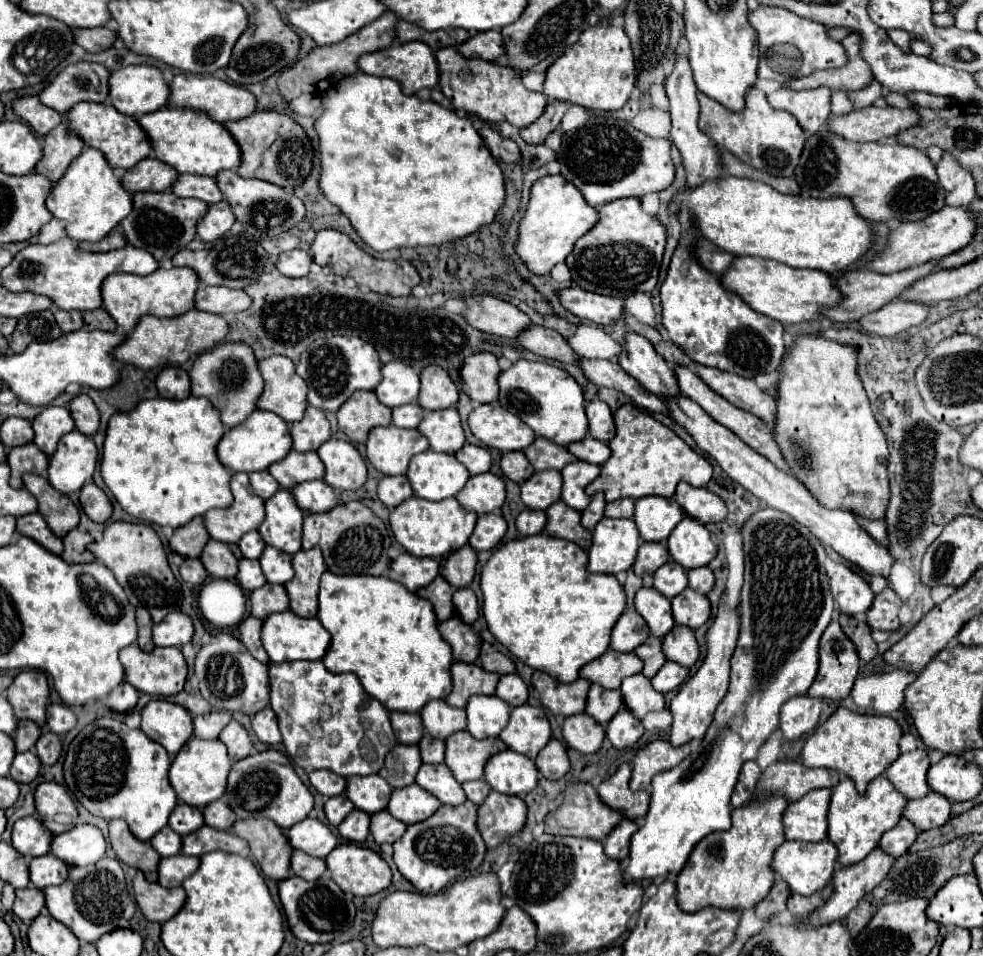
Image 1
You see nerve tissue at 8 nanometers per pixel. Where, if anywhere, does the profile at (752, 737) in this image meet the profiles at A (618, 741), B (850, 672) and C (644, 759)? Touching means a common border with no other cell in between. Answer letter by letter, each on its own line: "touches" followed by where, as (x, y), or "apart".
A: apart
B: touches (818, 658)
C: touches (671, 768)

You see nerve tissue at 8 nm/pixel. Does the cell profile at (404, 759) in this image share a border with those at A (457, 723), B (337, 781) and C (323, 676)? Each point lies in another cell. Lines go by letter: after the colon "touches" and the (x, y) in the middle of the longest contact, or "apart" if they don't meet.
A: apart
B: apart
C: touches (385, 757)

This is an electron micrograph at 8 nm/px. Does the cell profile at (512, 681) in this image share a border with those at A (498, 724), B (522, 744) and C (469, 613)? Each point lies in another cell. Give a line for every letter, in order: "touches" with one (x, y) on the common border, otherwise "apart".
A: touches (503, 701)
B: touches (518, 705)
C: apart

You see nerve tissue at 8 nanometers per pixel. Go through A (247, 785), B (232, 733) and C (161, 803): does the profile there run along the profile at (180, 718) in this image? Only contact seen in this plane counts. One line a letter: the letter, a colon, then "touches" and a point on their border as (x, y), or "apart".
A: apart
B: apart
C: touches (156, 742)

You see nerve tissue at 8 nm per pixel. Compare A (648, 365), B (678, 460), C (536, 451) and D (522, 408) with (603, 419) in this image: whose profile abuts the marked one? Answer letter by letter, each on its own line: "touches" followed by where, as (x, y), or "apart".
A: apart
B: touches (614, 426)
C: apart
D: touches (586, 417)

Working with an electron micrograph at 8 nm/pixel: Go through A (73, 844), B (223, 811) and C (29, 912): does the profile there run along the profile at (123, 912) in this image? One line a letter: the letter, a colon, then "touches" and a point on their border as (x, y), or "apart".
A: touches (89, 864)
B: apart
C: touches (45, 898)

